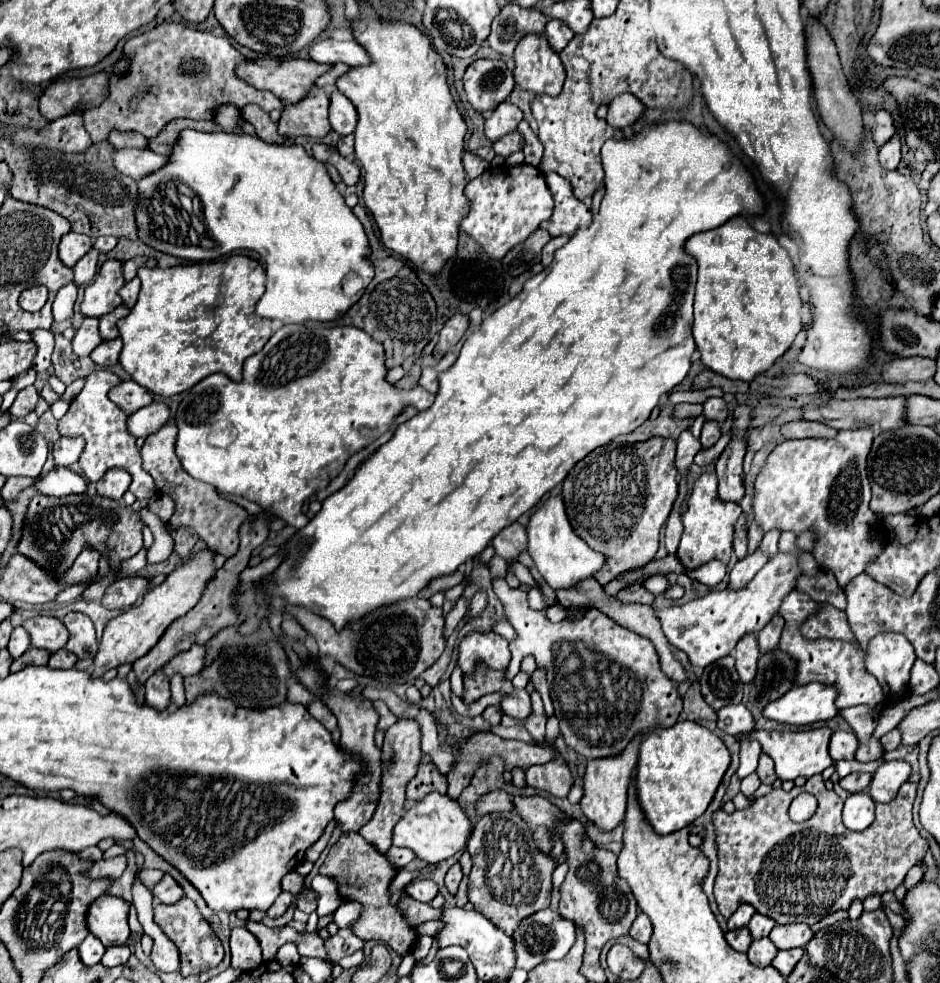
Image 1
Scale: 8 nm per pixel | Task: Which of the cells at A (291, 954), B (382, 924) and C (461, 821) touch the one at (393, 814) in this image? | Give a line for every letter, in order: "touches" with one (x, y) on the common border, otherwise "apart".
A: apart
B: touches (370, 843)
C: touches (395, 825)

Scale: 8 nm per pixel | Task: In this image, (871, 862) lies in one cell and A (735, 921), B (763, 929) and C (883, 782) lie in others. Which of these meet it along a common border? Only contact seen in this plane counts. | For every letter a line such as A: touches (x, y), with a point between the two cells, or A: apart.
A: touches (742, 904)
B: touches (767, 916)
C: touches (895, 795)

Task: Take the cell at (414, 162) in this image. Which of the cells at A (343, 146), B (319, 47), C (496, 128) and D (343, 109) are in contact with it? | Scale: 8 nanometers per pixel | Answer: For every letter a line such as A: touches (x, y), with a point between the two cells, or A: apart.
A: touches (354, 146)
B: touches (366, 51)
C: apart
D: touches (353, 104)

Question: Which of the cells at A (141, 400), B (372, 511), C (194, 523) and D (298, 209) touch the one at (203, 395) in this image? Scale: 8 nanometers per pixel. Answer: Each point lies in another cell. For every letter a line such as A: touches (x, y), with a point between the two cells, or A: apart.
A: apart
B: touches (429, 406)
C: touches (183, 467)
D: touches (294, 323)

